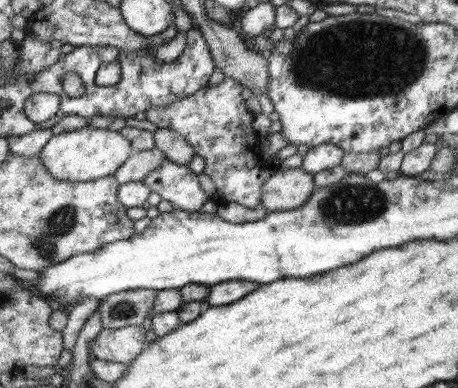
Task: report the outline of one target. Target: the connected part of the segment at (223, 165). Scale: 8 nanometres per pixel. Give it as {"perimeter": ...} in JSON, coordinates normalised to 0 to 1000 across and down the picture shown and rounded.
{"perimeter":[[[507,201],[480,216],[443,227],[352,278],[328,278],[319,307],[347,330],[360,327],[389,340],[424,381],[426,399],[448,415],[443,448],[469,472],[472,500],[483,521],[513,521],[535,536],[570,528],[574,474],[596,451],[596,438],[566,418],[566,351],[552,335],[552,294],[528,253],[528,222]]]}

